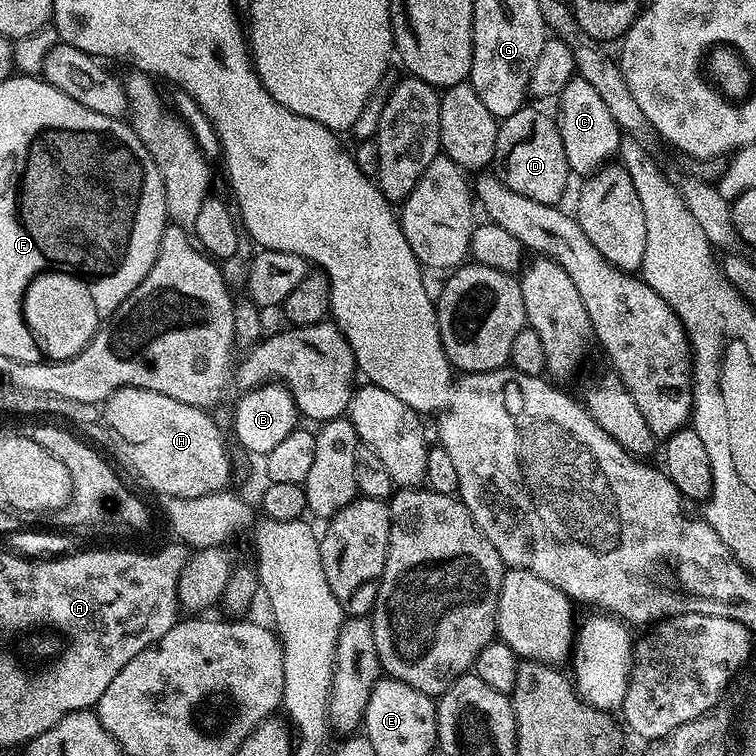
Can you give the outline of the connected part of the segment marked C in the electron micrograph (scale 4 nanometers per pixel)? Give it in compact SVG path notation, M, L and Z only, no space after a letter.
M573 75L570 82L558 97L560 116L558 123L562 134L562 146L566 150L566 162L573 173L580 178L587 178L599 171L613 159L612 156L621 151L622 133L620 127L610 118L610 110L606 110L606 102L594 91L594 86L586 82L581 76Z

